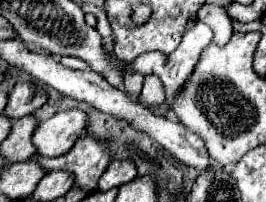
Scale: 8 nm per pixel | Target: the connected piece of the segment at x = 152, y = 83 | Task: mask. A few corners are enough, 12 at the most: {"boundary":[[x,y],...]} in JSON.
{"boundary":[[158,77],[144,79],[138,101],[146,107],[164,103]]}

